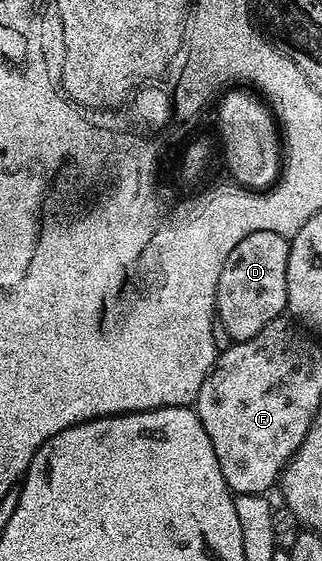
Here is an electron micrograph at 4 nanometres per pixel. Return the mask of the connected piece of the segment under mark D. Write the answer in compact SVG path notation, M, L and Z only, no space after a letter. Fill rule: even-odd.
M255 232L247 236L230 254L216 291L216 315L219 327L232 342L249 340L288 312L288 259L292 245L289 237L273 232Z

